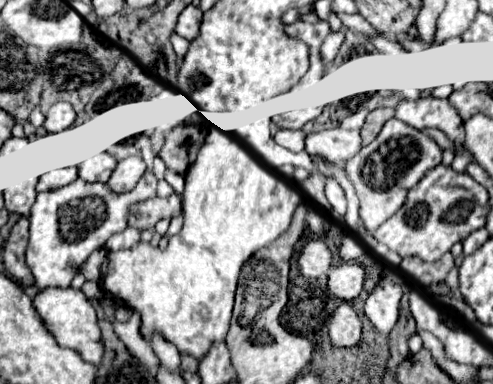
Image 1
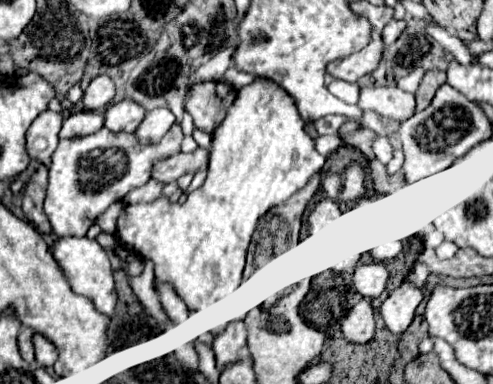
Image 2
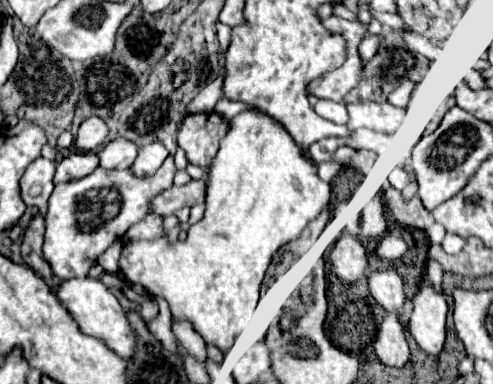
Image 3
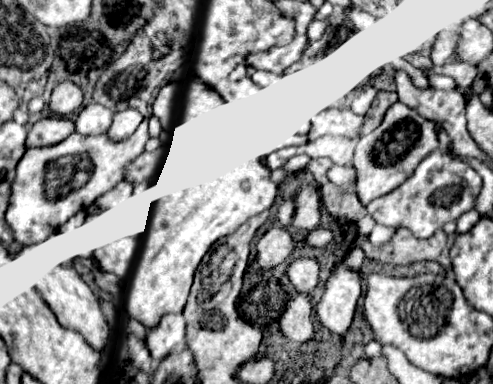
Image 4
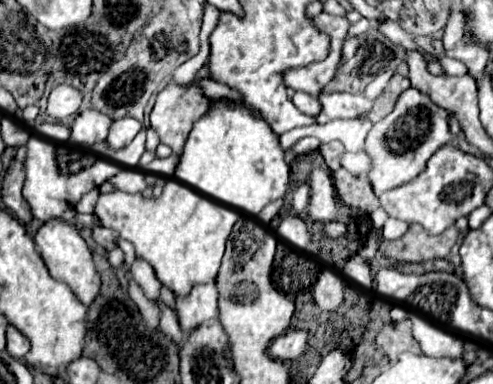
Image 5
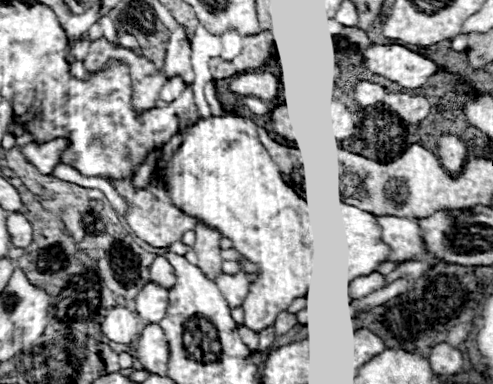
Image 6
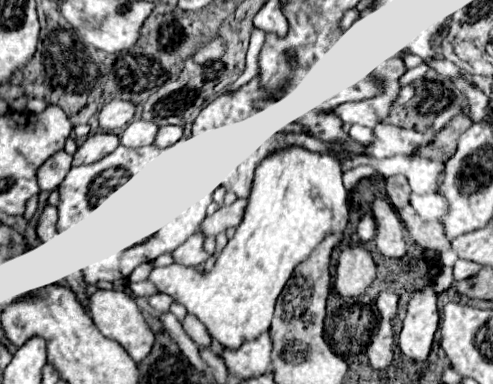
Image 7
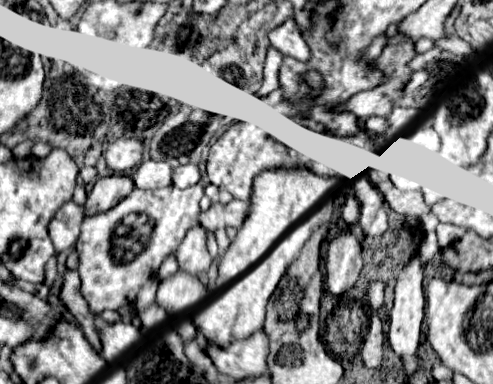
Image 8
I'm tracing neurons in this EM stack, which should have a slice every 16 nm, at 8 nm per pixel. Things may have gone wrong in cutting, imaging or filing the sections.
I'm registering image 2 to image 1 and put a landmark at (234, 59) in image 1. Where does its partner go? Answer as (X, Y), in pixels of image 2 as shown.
(296, 21)

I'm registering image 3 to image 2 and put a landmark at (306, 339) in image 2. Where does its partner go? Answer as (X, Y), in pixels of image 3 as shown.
(338, 365)

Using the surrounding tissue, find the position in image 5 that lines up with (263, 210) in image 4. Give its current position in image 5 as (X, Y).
(277, 196)

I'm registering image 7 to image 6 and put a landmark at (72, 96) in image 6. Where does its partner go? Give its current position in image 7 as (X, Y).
(326, 18)

